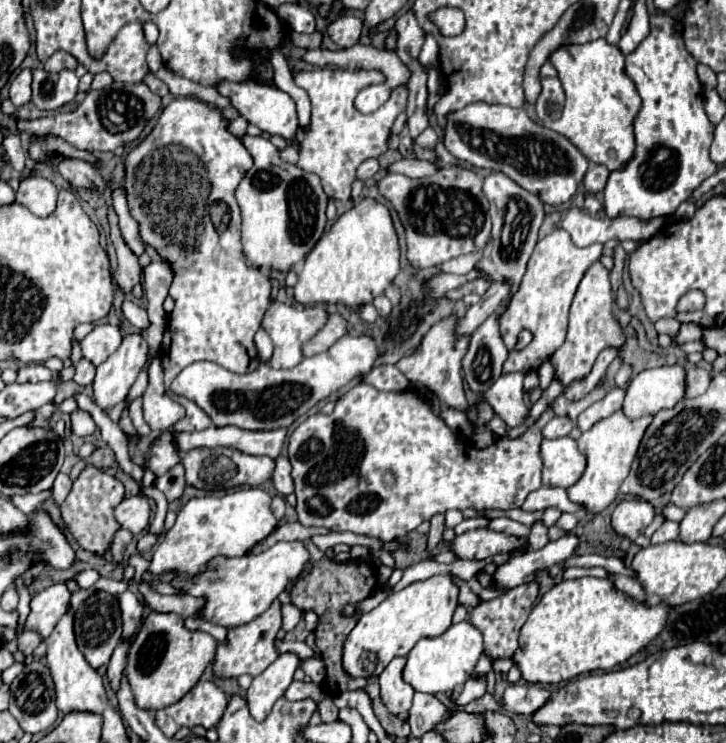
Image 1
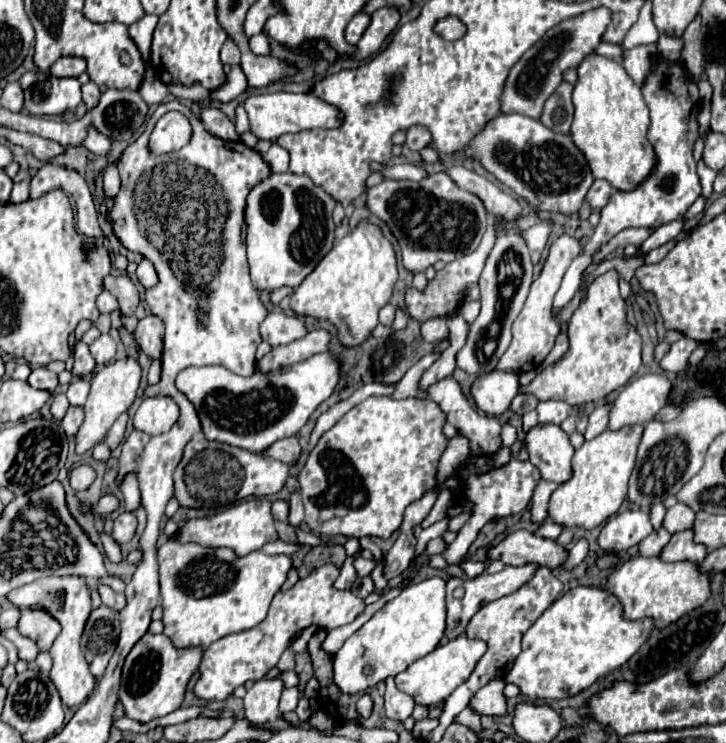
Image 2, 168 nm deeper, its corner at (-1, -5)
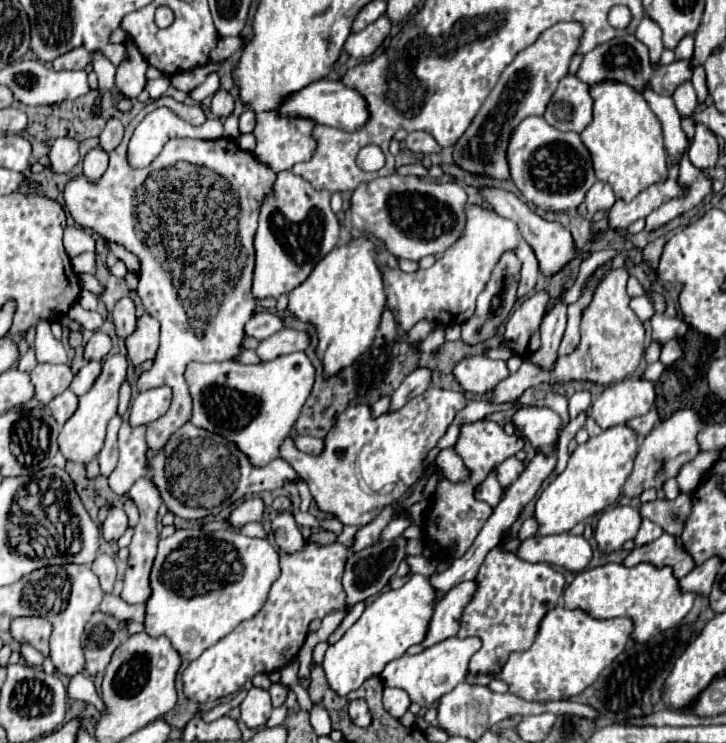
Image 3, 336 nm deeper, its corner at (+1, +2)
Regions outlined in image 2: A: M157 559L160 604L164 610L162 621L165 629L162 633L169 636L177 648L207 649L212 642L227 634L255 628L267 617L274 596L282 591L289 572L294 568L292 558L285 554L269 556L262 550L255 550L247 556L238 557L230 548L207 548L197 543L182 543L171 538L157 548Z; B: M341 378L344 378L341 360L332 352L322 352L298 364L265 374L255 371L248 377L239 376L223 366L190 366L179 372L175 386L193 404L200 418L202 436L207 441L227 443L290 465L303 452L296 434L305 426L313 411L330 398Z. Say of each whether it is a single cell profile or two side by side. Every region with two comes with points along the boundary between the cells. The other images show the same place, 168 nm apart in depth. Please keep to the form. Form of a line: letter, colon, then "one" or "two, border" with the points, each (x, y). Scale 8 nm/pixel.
A: one
B: two, border (295, 436), (291, 435), (277, 439), (262, 453)

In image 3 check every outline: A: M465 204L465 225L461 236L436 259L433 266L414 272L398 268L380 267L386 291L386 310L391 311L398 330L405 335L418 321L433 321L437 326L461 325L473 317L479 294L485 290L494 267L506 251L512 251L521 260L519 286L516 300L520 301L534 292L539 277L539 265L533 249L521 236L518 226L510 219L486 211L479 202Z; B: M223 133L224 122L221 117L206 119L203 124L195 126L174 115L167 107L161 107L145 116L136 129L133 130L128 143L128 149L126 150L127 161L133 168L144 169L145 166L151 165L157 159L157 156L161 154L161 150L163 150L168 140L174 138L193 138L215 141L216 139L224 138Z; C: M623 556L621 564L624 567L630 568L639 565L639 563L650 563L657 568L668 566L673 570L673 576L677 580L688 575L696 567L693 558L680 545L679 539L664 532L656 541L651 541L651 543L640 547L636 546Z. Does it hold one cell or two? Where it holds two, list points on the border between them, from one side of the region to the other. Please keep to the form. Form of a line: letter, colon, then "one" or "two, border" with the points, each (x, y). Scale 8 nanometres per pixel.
A: one
B: one
C: one

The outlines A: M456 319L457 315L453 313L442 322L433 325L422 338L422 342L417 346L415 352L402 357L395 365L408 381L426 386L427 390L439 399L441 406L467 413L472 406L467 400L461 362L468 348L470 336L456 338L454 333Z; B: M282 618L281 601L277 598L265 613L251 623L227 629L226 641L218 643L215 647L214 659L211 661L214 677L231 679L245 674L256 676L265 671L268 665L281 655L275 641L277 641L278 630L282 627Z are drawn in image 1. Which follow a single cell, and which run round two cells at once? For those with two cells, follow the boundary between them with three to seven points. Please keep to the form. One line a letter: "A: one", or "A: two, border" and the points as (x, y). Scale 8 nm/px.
A: one
B: one

